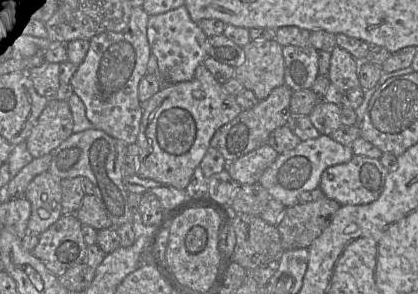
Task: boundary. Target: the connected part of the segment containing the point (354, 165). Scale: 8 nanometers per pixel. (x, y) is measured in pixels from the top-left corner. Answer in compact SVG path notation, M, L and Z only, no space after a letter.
M354 154L348 162L326 168L322 173L319 187L324 196L336 200L341 205L368 204L381 194L387 173L388 170L379 159Z

